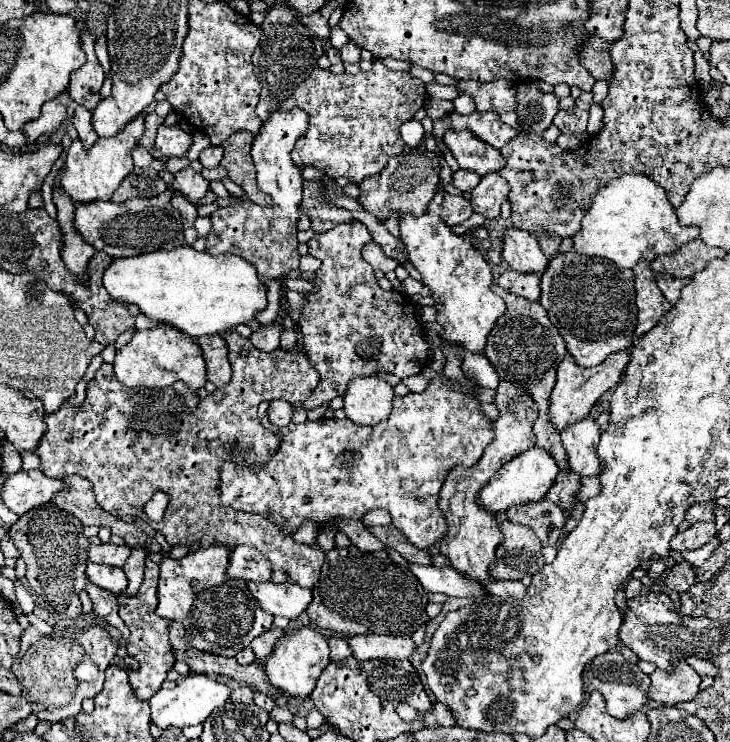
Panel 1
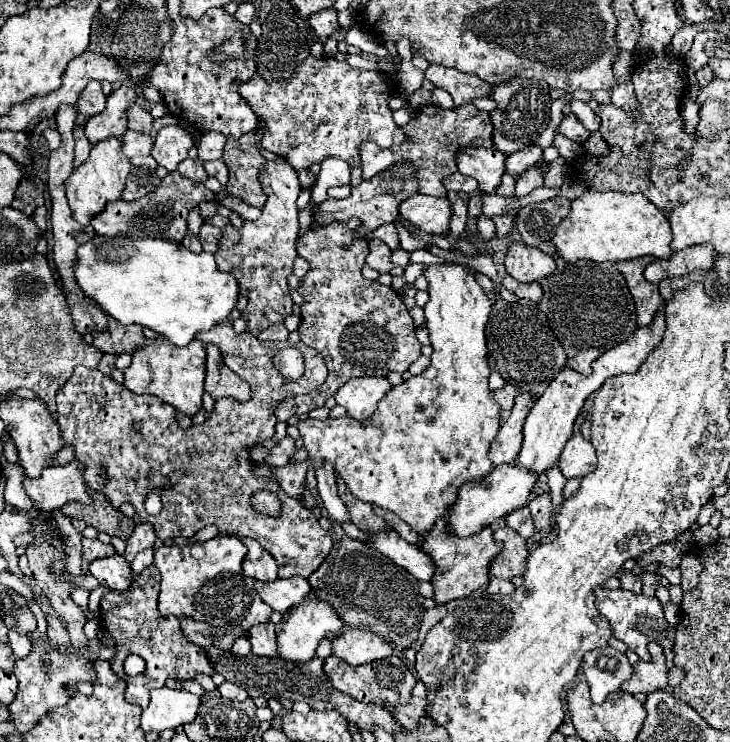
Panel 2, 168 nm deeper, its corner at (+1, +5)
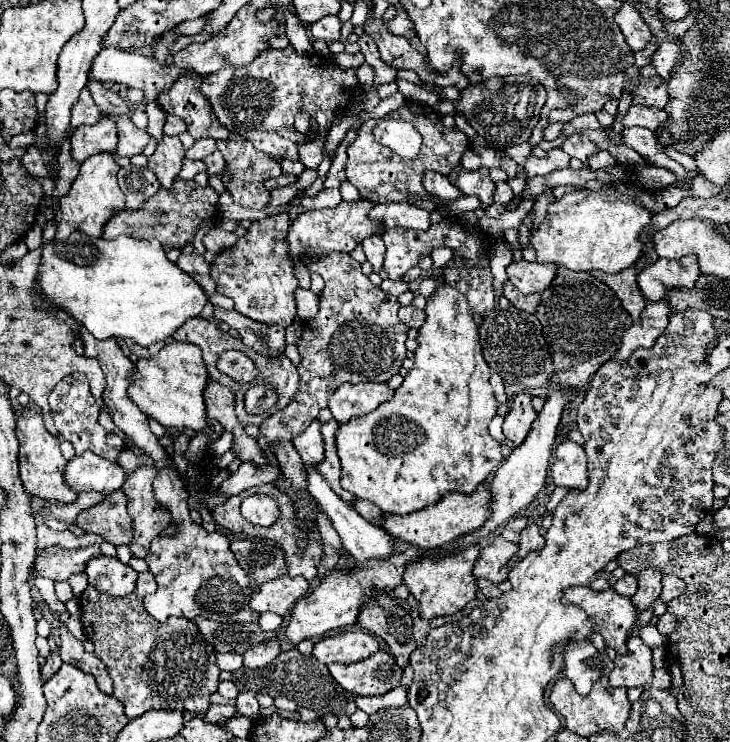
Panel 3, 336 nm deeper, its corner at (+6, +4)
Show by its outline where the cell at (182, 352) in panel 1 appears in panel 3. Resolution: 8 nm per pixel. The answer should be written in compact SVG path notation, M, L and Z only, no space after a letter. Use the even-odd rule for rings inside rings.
M168 342L156 356L140 358L136 362L136 370L130 374L128 396L134 404L162 426L168 428L192 428L202 430L206 426L206 410L202 390L208 380L208 370L202 360L200 348L186 342Z

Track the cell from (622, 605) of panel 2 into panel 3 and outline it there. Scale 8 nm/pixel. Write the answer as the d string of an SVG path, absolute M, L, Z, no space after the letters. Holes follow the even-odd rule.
M568 588L564 592L564 604L578 604L582 610L586 610L586 614L590 616L590 620L594 622L594 630L598 634L604 636L606 644L610 648L614 648L618 654L628 654L628 646L626 646L626 640L628 636L632 636L632 626L638 622L640 618L640 612L638 608L632 604L630 598L626 596L620 596L618 592L614 590L606 590L606 592L596 592L592 588Z

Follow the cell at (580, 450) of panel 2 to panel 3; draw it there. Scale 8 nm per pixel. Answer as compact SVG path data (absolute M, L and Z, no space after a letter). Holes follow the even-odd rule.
M564 440L562 444L558 444L550 470L552 470L552 480L556 486L586 488L588 484L584 448L572 440Z

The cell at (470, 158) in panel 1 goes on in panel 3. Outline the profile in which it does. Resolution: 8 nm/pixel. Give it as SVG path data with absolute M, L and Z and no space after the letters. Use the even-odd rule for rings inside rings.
M458 168L458 170L454 170L448 178L450 178L452 184L458 186L464 194L480 198L480 202L482 202L484 206L490 206L490 204L492 204L492 196L494 196L496 184L490 180L488 168L478 168L478 170Z

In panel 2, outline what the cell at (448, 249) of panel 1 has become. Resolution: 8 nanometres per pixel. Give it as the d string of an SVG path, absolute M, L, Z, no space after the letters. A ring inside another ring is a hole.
M457 263L427 265L427 269L425 269L423 275L425 275L427 281L429 281L429 289L427 289L427 291L429 291L429 301L425 303L423 311L425 311L425 319L427 319L425 327L427 327L427 331L429 331L429 339L431 339L431 347L433 347L431 365L429 365L423 373L419 373L419 375L415 375L415 377L403 381L403 383L397 385L397 387L393 387L393 389L379 401L375 413L373 413L371 417L367 417L365 421L355 421L355 419L351 419L349 415L343 415L343 417L327 417L327 419L319 419L319 421L317 421L317 419L305 419L305 421L301 421L297 427L299 427L299 433L301 433L301 437L303 437L303 447L309 451L309 459L307 459L307 461L301 461L301 463L289 463L287 467L275 467L275 469L271 469L271 471L273 471L273 479L281 485L281 489L283 489L289 497L295 497L295 499L297 499L297 497L303 495L305 475L307 475L309 467L319 467L323 461L331 461L331 463L335 465L335 473L339 473L339 477L347 483L349 491L351 491L357 499L361 499L361 501L365 501L365 503L371 503L371 505L377 505L377 507L381 507L381 509L387 509L387 511L391 511L391 513L395 513L395 515L399 515L399 517L401 517L405 523L409 523L411 529L415 529L417 533L427 533L427 531L431 531L431 527L435 525L435 521L441 519L441 517L449 511L449 507L455 503L457 491L459 491L461 485L473 481L481 481L481 479L493 469L493 463L491 463L491 459L489 459L487 453L489 453L491 441L497 437L499 423L501 423L501 407L499 407L499 403L495 401L493 391L491 391L489 385L487 385L487 379L489 379L489 375L491 375L491 369L487 367L485 325L487 325L487 321L489 321L489 311L491 311L491 305L493 305L493 303L489 301L489 297L487 297L485 291L481 289L481 285L475 281L475 277L473 277L475 271L469 269L469 267L463 267L463 265L457 265Z

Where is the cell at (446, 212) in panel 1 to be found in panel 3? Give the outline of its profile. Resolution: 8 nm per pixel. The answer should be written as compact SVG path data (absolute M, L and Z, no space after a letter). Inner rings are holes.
M384 202L370 210L372 218L382 218L386 228L402 226L414 230L430 228L430 210L414 206L410 202Z

